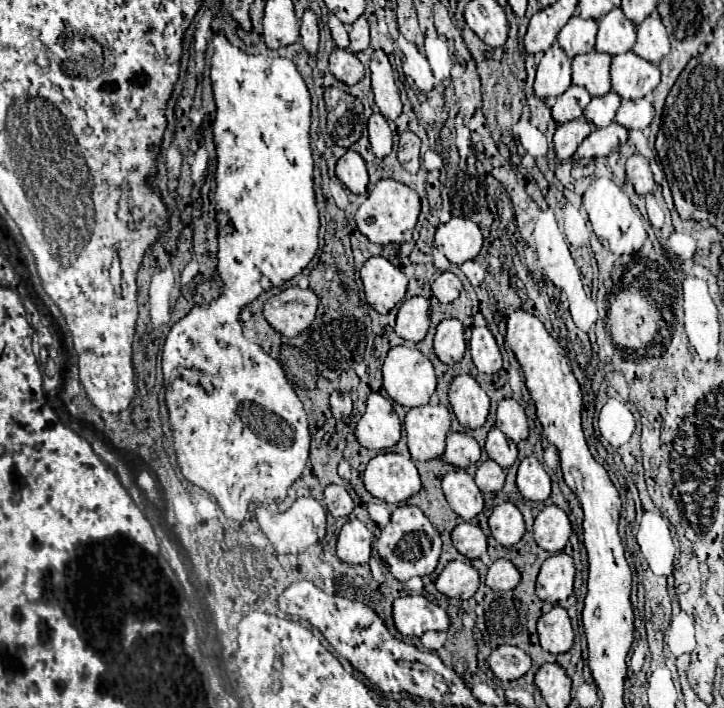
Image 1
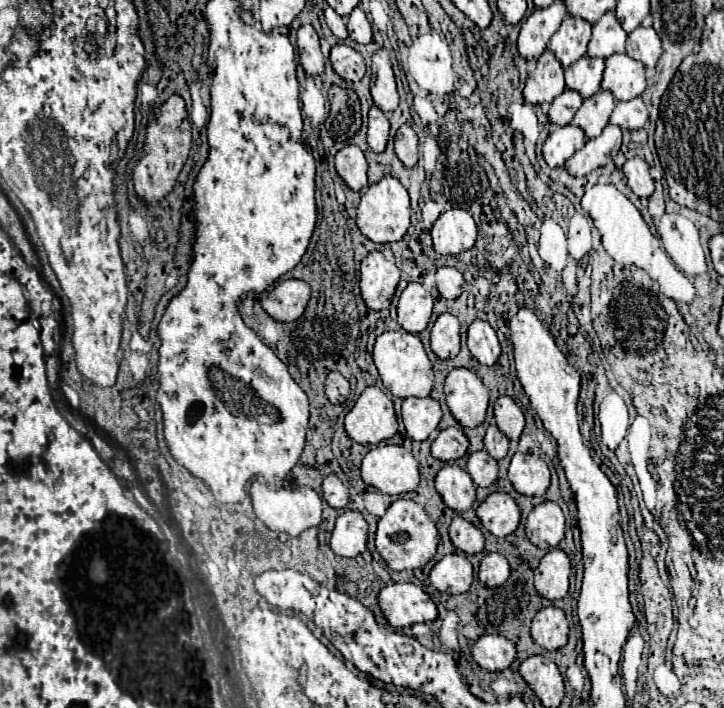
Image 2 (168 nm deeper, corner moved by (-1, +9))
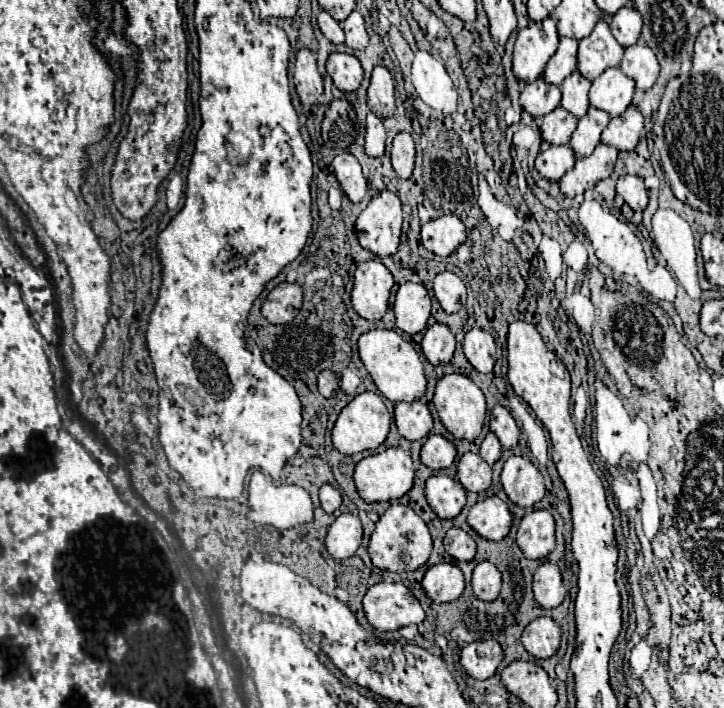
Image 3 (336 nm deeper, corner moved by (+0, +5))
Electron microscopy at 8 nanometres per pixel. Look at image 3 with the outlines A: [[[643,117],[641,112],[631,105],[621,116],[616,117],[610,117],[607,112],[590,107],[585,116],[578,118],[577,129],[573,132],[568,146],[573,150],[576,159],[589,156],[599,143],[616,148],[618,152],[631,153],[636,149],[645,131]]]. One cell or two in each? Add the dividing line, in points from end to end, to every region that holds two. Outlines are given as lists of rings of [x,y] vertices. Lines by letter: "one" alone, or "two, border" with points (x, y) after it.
A: two, border (610, 117), (600, 134), (600, 142)

